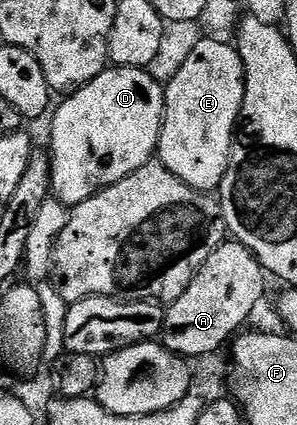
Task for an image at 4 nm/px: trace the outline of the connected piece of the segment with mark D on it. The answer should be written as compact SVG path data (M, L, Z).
M106 67L100 75L95 79L91 79L91 83L87 83L81 89L77 89L74 93L68 94L68 96L62 100L65 102L63 102L58 109L56 106L56 108L52 110L51 118L53 117L53 126L49 129L49 146L47 146L49 166L51 167L51 183L53 184L51 193L52 196L60 200L62 204L72 207L83 203L87 199L91 199L100 189L106 189L115 183L119 183L119 179L123 179L127 175L139 171L139 167L143 167L149 161L154 160L155 154L157 153L157 140L161 138L161 124L163 123L163 111L165 110L165 90L162 82L157 82L151 74L152 72L144 69Z

